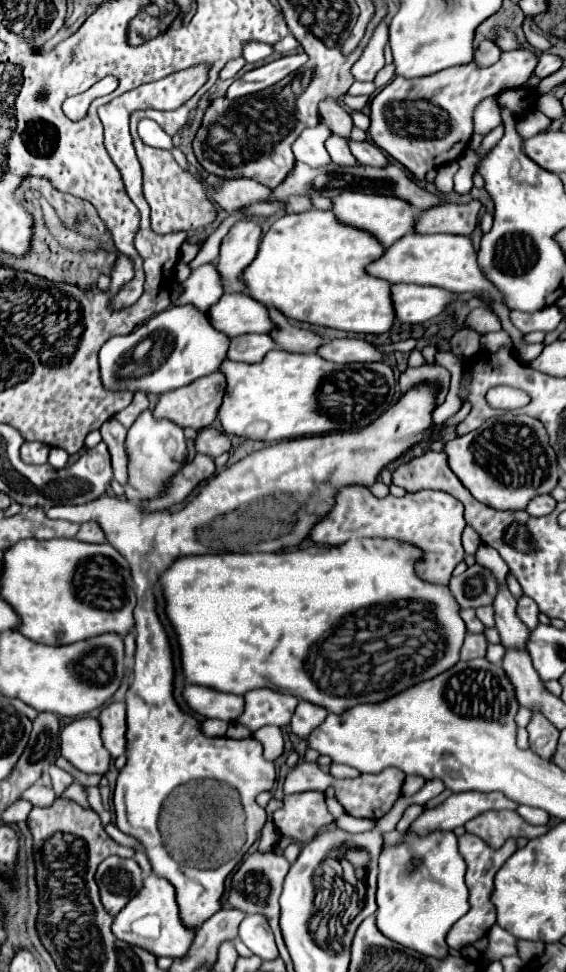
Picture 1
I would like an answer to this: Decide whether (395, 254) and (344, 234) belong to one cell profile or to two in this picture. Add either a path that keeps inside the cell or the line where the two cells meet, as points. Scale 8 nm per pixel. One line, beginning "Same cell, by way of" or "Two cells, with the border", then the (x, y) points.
Two cells, with the border (385, 248), (383, 255), (377, 258), (377, 261), (370, 263), (365, 270), (370, 275), (385, 279), (385, 282), (390, 282), (391, 284)

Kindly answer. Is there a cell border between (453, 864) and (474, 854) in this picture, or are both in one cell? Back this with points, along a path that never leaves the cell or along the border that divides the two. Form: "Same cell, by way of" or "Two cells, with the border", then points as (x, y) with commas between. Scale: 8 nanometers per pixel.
Two cells, with the border (448, 944), (446, 943), (448, 931), (470, 908), (468, 901), (469, 889), (465, 882), (467, 865), (460, 853), (458, 839)

